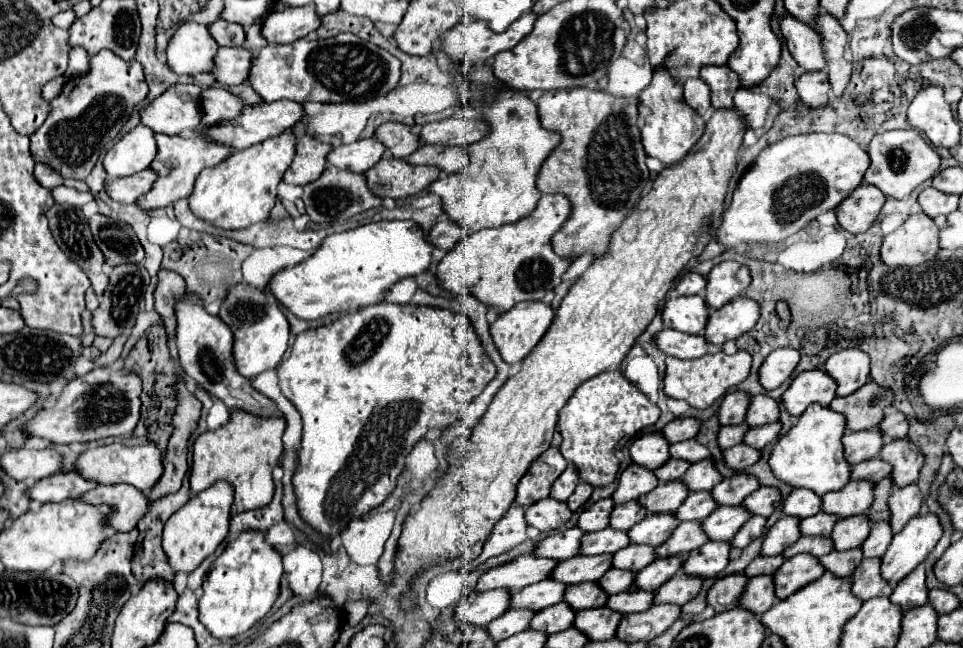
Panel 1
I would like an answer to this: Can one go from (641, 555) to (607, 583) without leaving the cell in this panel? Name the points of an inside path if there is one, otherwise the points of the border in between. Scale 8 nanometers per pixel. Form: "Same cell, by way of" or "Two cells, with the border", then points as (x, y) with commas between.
Two cells, with the border (611, 567), (620, 570), (630, 571), (633, 572), (635, 575)

